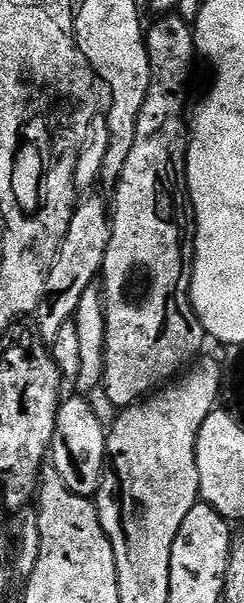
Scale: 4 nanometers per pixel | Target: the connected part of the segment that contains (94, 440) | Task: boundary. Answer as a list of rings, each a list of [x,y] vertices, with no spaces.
[[[66,397],[64,401],[60,403],[57,407],[57,419],[55,420],[55,428],[53,429],[53,441],[51,443],[51,462],[53,458],[53,470],[57,473],[57,478],[62,482],[63,485],[66,486],[67,489],[70,490],[73,494],[90,494],[90,496],[96,495],[98,493],[99,487],[97,487],[97,481],[101,478],[101,466],[103,470],[103,463],[107,458],[107,451],[105,449],[105,439],[107,437],[106,427],[103,425],[101,427],[101,422],[99,419],[93,415],[93,410],[88,406],[87,403],[84,402],[81,398],[69,398]]]

